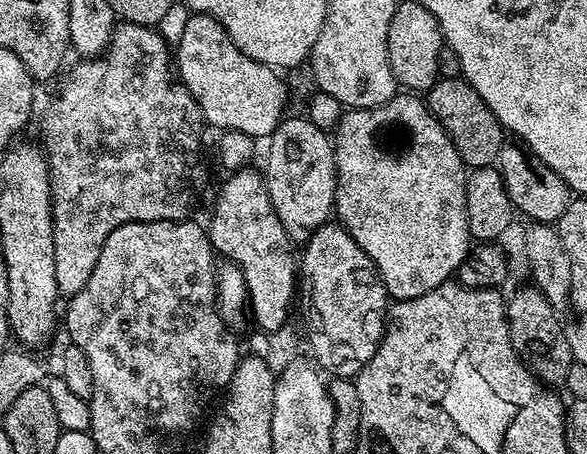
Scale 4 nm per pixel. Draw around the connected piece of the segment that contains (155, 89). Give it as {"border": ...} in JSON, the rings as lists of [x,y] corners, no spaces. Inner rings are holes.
{"border":[[[119,21],[105,50],[98,57],[79,63],[67,76],[54,103],[47,108],[40,139],[50,169],[56,284],[62,296],[72,296],[86,287],[92,268],[96,268],[100,248],[104,248],[104,240],[108,240],[116,228],[133,222],[189,219],[190,209],[206,182],[202,141],[207,127],[188,88],[176,84],[171,47],[155,27]]]}

